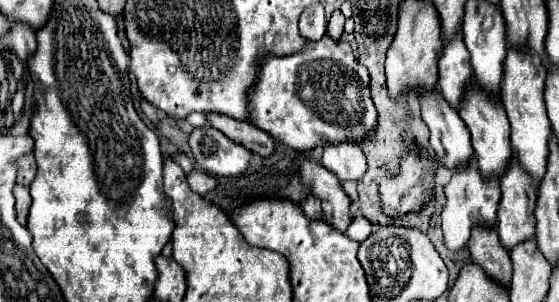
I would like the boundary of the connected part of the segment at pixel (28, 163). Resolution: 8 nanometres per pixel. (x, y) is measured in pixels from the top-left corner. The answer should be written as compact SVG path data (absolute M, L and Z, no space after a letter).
M29 152L27 156L21 156L21 160L17 160L17 182L23 186L29 186L35 178L37 172L37 164L33 158L33 152Z

